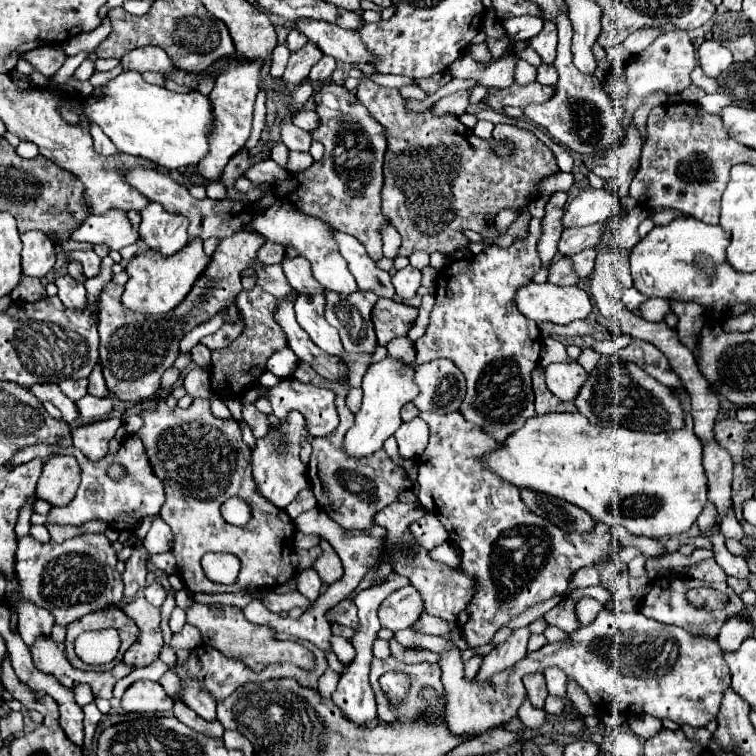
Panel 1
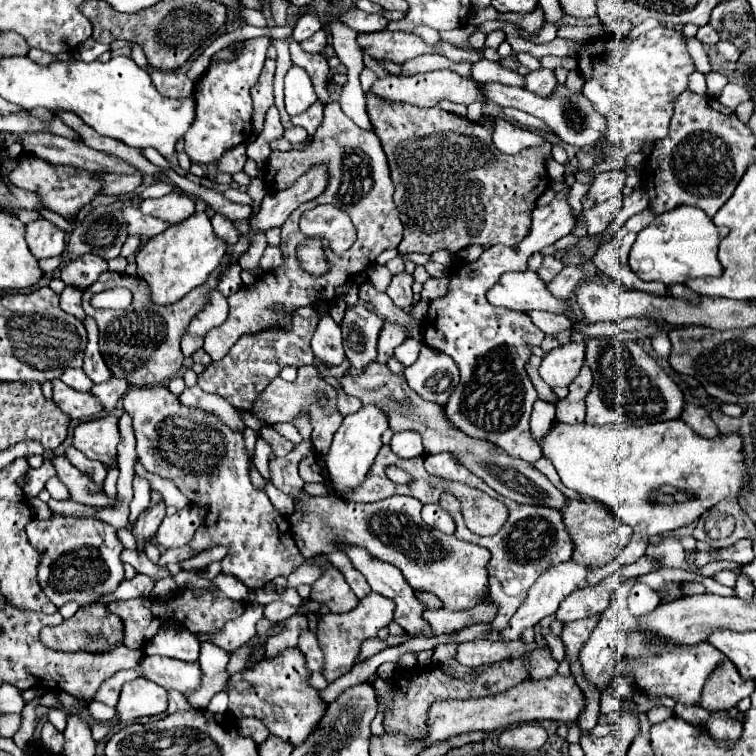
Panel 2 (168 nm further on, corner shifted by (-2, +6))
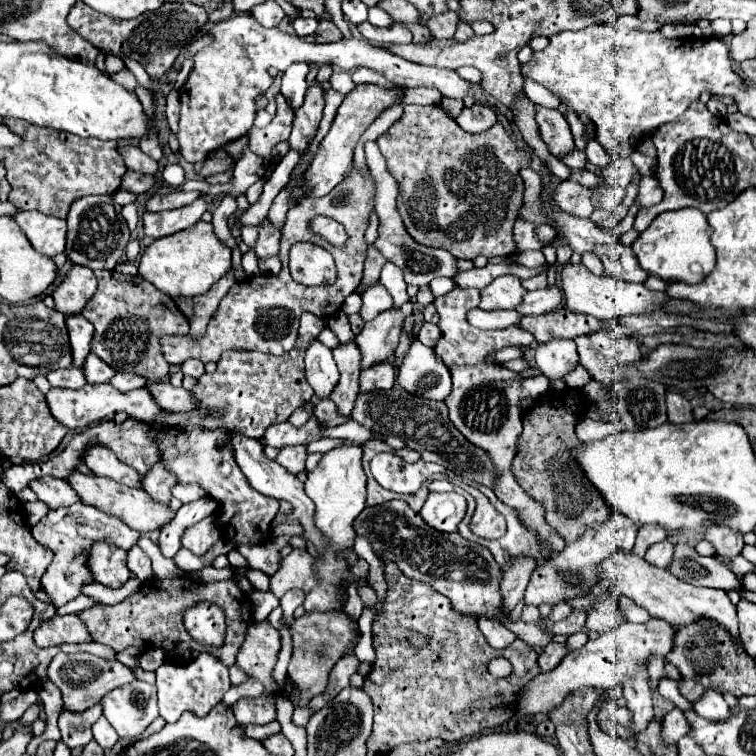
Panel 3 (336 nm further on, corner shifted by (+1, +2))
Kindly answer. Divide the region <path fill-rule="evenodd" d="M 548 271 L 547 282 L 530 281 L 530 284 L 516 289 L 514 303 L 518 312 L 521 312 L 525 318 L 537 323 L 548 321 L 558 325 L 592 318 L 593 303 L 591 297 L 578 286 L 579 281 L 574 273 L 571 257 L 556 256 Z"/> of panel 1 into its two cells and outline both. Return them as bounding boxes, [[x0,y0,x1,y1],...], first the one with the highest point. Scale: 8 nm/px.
[[547,255,579,286],[514,282,593,325]]

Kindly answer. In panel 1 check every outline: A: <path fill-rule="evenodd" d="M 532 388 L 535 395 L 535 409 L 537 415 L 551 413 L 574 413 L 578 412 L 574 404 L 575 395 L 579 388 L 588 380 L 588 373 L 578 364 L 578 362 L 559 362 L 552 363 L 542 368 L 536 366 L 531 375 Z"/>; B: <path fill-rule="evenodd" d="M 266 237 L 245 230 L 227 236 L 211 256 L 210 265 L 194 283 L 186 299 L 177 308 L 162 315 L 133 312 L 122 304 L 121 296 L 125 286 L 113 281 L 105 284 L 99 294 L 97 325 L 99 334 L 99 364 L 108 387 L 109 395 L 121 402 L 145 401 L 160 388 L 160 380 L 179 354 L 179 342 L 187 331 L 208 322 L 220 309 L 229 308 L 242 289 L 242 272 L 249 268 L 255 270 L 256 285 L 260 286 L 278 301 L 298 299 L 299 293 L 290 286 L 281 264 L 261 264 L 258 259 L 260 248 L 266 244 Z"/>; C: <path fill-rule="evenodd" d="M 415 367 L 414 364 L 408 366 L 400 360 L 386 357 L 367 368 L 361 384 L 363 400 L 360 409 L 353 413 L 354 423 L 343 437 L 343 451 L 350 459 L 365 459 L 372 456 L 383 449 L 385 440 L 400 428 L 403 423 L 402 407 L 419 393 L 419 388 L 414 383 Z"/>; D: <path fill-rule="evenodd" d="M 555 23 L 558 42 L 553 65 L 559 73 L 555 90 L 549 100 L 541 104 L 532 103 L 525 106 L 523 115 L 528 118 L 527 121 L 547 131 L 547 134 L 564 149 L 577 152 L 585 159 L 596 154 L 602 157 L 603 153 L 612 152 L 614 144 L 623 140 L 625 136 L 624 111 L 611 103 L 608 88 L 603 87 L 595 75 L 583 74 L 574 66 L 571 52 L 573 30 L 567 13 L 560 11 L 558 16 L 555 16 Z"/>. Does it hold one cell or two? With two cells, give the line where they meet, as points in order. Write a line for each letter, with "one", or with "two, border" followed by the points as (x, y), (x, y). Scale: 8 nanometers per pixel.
A: two, border (544, 368), (543, 378), (545, 385), (561, 399), (572, 401)
B: one
C: one
D: one

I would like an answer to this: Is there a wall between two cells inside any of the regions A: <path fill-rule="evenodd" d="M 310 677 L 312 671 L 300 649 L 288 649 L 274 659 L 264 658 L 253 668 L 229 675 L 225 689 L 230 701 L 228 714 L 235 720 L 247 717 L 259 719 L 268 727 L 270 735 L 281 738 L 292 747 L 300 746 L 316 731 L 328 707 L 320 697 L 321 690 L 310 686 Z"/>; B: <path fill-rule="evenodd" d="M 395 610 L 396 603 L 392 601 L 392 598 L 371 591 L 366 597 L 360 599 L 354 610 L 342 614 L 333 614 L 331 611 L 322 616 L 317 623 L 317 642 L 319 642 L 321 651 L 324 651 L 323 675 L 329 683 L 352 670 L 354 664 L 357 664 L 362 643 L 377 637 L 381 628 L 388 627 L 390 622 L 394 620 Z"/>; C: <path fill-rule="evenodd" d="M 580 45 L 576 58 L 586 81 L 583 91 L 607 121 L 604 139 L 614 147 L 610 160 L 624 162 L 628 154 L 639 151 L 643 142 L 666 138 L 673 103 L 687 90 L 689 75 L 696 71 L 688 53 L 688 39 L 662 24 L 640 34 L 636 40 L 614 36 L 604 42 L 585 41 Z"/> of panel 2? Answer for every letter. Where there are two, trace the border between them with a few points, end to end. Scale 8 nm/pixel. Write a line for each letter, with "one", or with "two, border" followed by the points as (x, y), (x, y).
A: one
B: one
C: one

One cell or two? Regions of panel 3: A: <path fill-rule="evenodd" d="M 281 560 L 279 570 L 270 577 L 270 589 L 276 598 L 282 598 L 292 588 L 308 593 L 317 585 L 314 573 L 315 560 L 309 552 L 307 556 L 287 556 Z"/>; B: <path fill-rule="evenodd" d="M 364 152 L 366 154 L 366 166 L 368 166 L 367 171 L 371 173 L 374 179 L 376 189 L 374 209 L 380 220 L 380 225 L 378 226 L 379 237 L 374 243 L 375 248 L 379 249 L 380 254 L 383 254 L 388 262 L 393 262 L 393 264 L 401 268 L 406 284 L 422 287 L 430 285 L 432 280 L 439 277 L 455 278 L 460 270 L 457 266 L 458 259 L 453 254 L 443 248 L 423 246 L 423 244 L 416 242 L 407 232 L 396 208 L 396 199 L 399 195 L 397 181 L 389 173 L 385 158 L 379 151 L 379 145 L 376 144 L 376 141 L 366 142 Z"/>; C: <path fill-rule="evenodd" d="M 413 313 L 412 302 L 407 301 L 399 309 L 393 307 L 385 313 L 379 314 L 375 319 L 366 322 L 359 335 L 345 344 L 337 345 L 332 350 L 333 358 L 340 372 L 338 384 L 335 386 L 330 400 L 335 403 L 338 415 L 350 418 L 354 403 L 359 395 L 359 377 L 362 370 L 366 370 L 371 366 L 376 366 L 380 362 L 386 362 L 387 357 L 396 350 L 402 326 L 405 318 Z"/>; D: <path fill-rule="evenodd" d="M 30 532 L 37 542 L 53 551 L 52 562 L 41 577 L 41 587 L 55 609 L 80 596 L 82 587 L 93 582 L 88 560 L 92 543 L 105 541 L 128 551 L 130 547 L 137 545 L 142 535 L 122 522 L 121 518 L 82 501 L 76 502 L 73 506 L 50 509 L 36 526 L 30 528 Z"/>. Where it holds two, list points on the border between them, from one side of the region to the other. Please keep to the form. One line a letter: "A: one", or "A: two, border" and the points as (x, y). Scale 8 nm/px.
A: one
B: one
C: two, border (354, 339), (353, 341), (360, 351), (361, 370)
D: one

